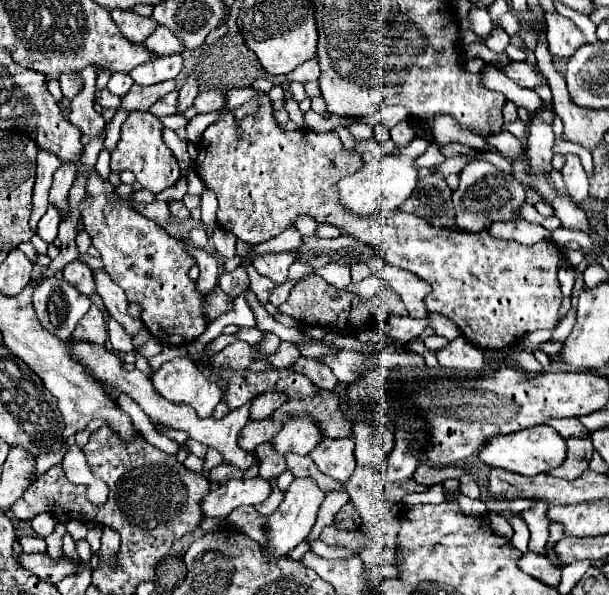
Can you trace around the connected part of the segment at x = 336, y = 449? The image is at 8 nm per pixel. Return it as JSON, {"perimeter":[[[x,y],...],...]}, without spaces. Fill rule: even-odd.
{"perimeter":[[[352,437],[322,439],[318,443],[318,447],[314,447],[314,451],[310,451],[310,457],[324,475],[330,475],[340,483],[346,483],[356,469]]]}

